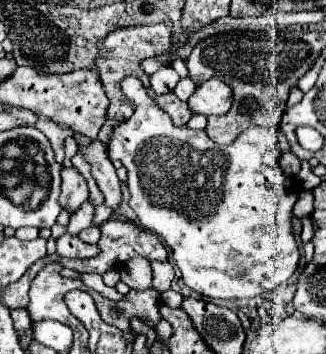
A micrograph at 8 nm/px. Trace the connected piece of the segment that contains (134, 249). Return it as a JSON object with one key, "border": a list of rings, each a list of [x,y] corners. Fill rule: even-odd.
{"border":[[[114,218],[114,220],[106,220],[102,226],[100,226],[100,232],[102,232],[102,238],[100,238],[100,254],[96,258],[88,258],[88,260],[70,260],[70,258],[60,258],[58,254],[52,254],[52,256],[44,256],[42,258],[42,266],[48,264],[48,262],[60,262],[64,264],[66,268],[72,268],[80,274],[84,272],[96,272],[96,274],[104,274],[108,270],[120,270],[122,266],[126,266],[132,258],[136,256],[142,256],[146,258],[148,262],[162,262],[168,258],[168,252],[164,248],[164,244],[158,240],[156,234],[148,232],[148,230],[142,230],[138,228],[136,224],[132,224],[130,220],[120,220],[120,218]]]}

